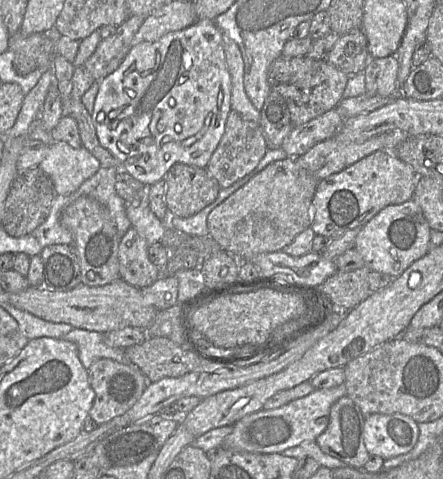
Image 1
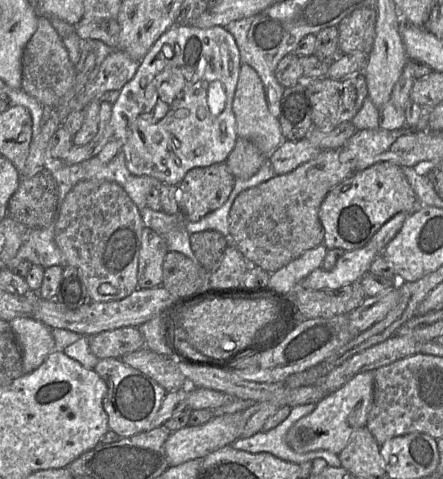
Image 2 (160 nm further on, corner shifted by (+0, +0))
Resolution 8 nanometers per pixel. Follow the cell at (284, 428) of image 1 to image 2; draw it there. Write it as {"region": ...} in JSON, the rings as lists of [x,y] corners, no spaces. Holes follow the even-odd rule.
{"region":[[[373,371],[355,375],[341,388],[318,401],[310,414],[295,422],[287,432],[286,443],[297,453],[324,450],[338,455],[346,447],[352,433],[366,427],[373,396]]]}

